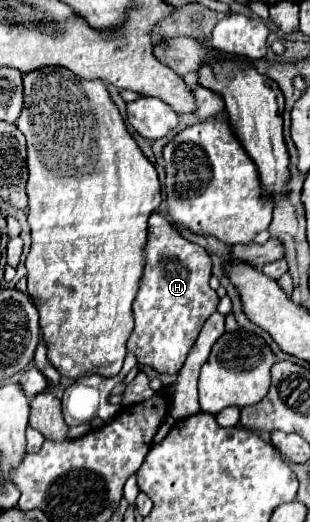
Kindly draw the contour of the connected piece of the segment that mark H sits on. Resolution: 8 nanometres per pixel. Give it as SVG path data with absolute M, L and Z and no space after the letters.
M153 213L149 217L149 237L147 237L147 245L145 245L145 269L143 269L143 277L141 277L141 287L133 301L135 327L127 341L127 349L137 355L137 361L141 365L149 365L157 373L177 375L177 371L183 367L205 319L217 311L219 297L209 287L209 279L211 279L209 253L201 245L195 245L195 243L183 239L179 235L179 231L163 215Z

